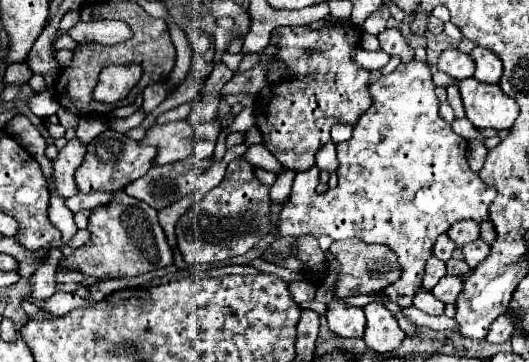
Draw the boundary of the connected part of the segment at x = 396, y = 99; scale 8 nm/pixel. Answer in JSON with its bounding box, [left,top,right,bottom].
[277,59,495,307]

